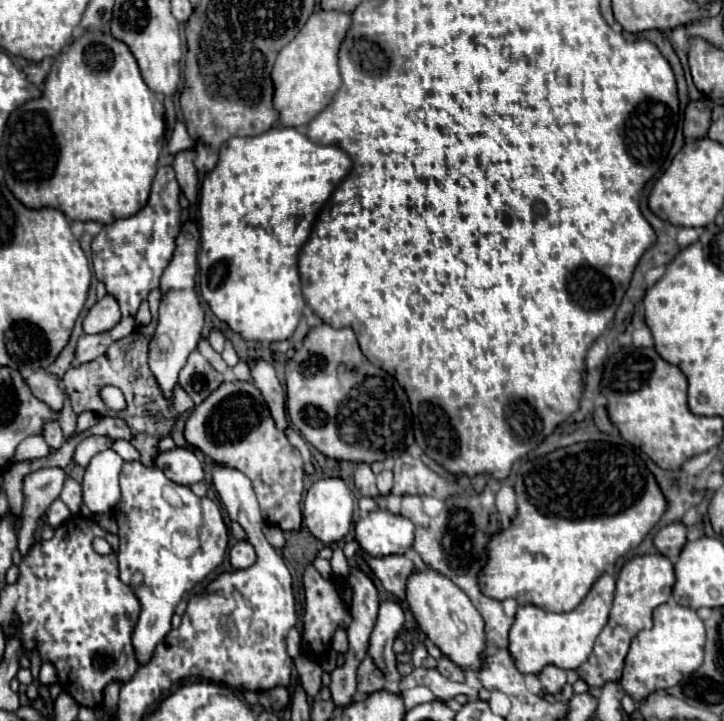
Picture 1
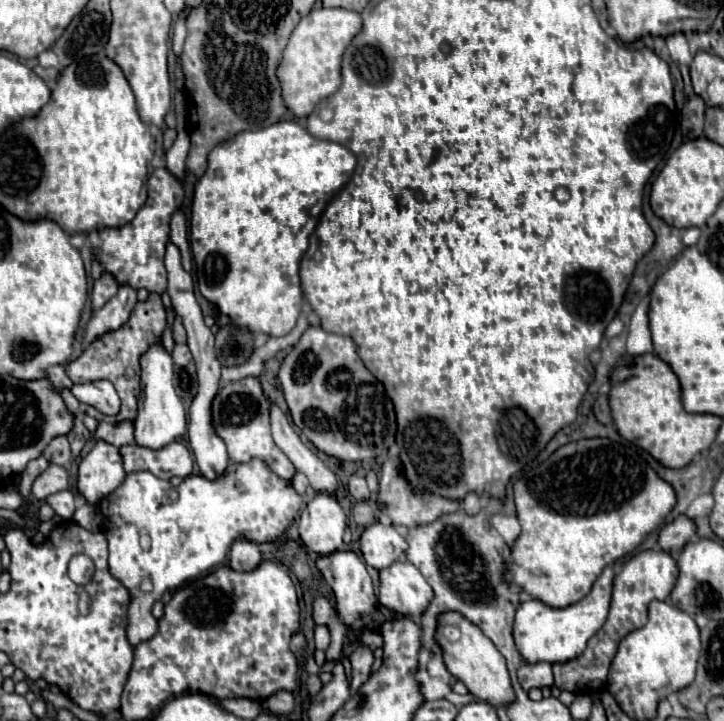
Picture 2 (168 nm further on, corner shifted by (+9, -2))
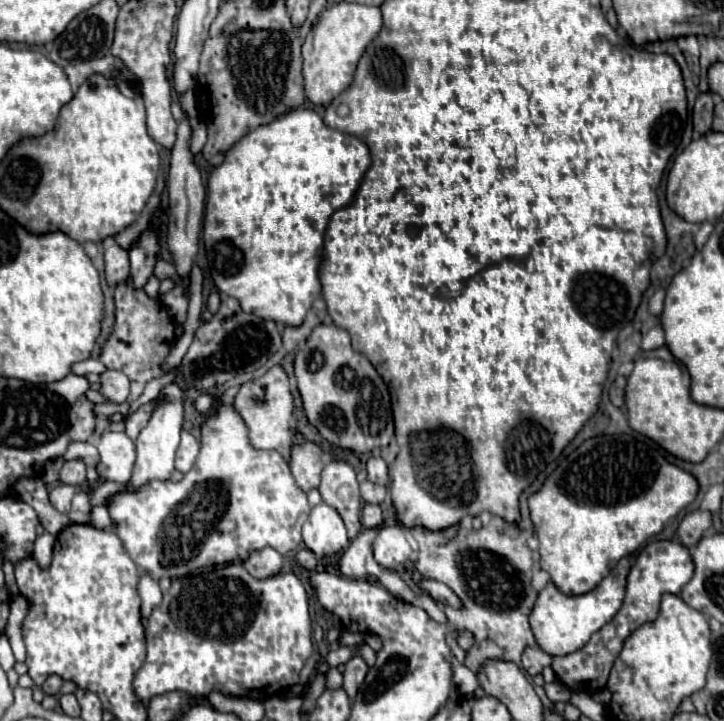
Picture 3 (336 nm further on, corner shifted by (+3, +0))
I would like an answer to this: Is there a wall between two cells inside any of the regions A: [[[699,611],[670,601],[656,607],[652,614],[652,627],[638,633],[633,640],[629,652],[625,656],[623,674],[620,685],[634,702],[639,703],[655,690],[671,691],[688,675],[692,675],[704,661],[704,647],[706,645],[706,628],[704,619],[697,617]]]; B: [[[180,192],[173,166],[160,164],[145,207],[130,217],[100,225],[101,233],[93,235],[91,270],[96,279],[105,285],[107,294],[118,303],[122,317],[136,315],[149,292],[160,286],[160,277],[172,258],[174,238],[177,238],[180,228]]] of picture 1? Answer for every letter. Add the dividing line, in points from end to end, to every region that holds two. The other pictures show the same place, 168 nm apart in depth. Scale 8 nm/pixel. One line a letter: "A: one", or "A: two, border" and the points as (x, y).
A: one
B: one

